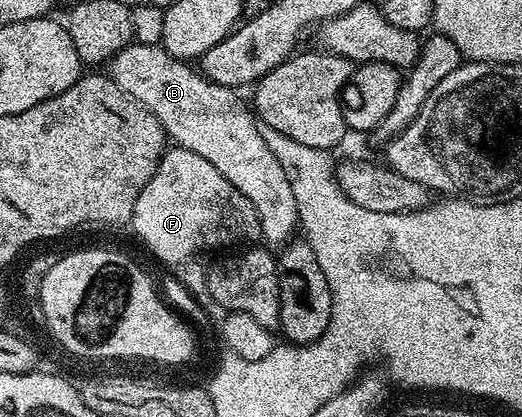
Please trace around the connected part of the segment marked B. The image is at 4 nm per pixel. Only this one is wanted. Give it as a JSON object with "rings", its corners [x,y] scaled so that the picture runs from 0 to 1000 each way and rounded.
{"rings":[[[251,103],[209,139],[209,156],[207,182],[238,218],[245,218],[253,237],[261,237],[307,285],[310,309],[343,355],[374,362],[375,372],[398,384],[398,391],[414,400],[452,448],[456,463],[467,468],[494,516],[496,556],[513,578],[510,583],[515,590],[538,590],[561,566],[559,554],[567,554],[571,544],[571,508],[556,432],[544,420],[525,367],[502,333],[492,283],[481,259],[450,225],[454,221],[443,206],[400,192],[377,163],[368,165],[366,153],[330,134],[308,108]]]}

